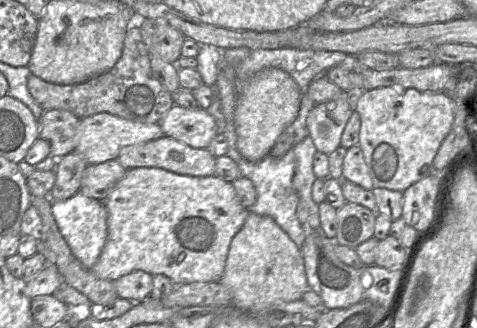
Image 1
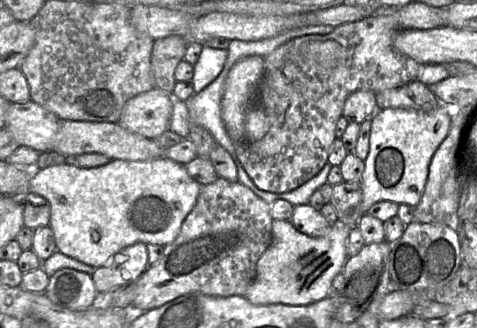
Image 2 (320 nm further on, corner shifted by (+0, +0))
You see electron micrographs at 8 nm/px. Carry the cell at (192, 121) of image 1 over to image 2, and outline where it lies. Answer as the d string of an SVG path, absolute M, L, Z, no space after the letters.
M155 87L129 99L118 123L133 133L155 139L169 129L172 112L172 93Z

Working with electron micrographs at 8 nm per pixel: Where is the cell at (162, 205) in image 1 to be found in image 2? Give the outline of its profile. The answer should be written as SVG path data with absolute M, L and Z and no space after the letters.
M164 156L149 161L111 159L107 164L94 168L81 168L69 164L54 165L35 172L29 184L29 192L39 194L48 201L50 206L50 221L48 226L53 231L56 250L94 268L104 266L117 252L137 242L162 246L173 242L178 236L185 218L193 209L200 188L201 185L188 175L184 165Z

